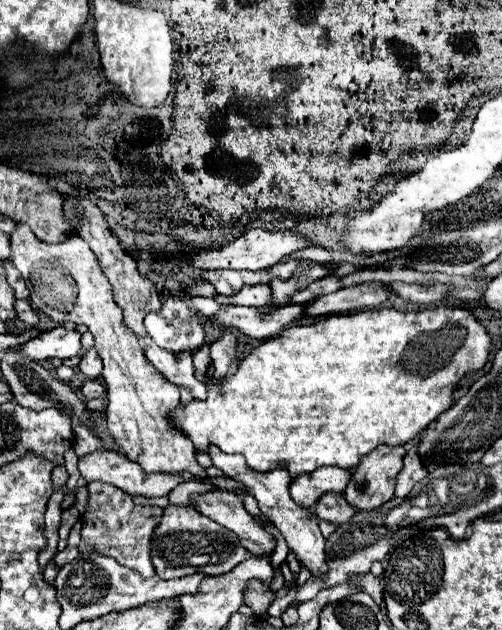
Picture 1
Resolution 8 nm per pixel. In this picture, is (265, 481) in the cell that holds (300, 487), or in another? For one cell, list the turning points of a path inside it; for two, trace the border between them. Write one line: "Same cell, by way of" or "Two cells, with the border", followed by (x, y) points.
Two cells, with the border (293, 478), (289, 488), (291, 498), (297, 504), (299, 504), (299, 506), (304, 506), (305, 508), (310, 508), (312, 510)

